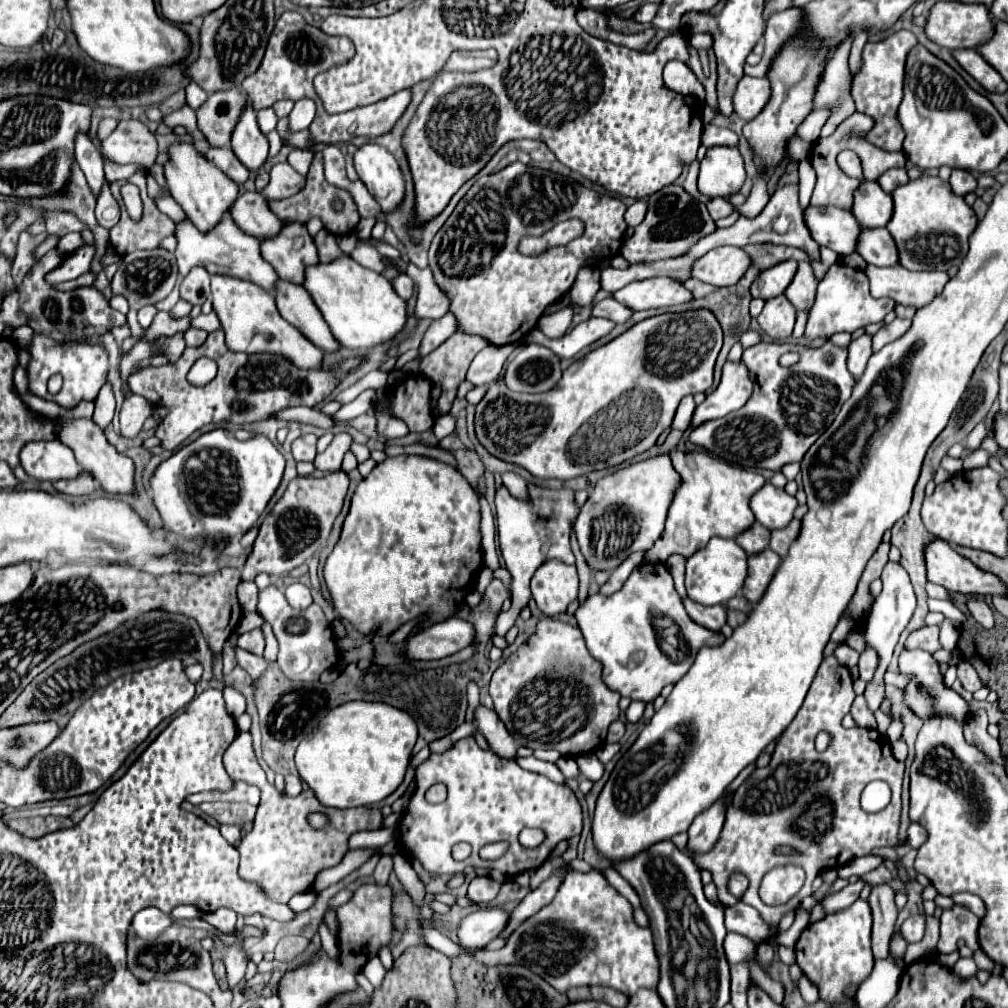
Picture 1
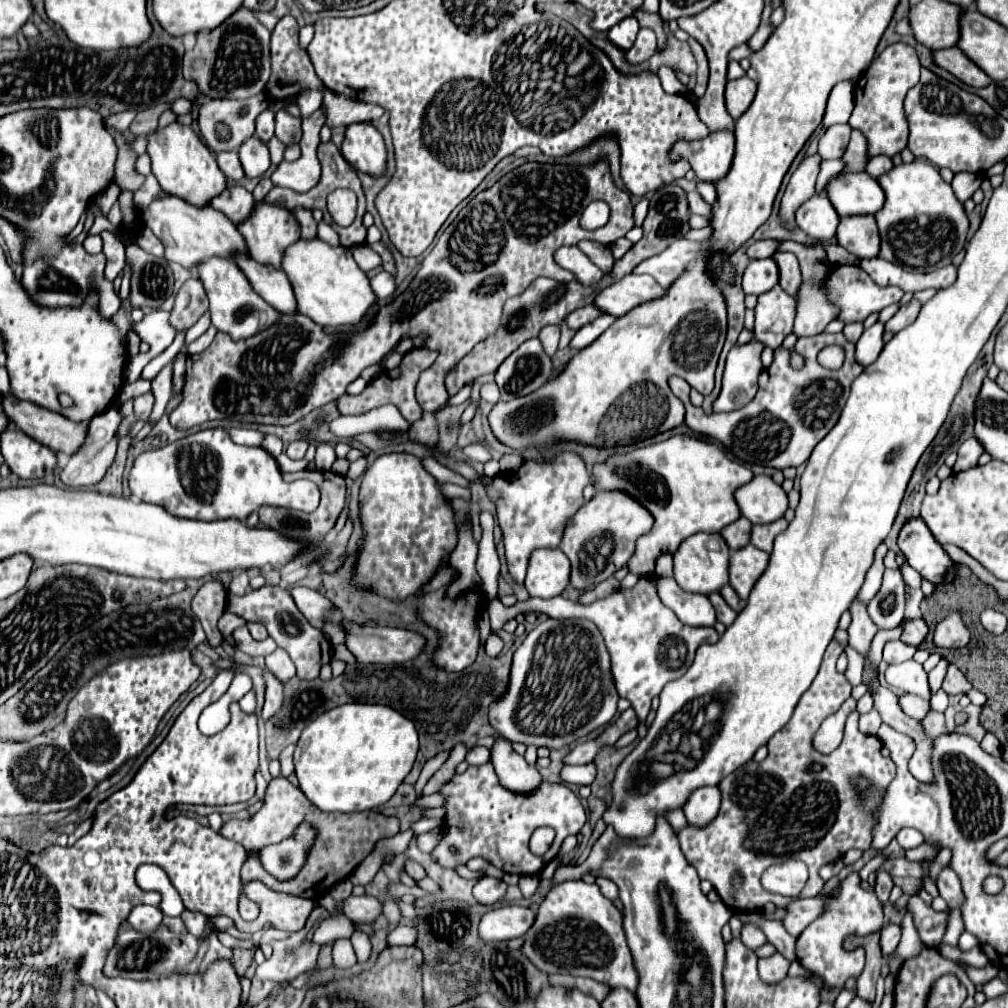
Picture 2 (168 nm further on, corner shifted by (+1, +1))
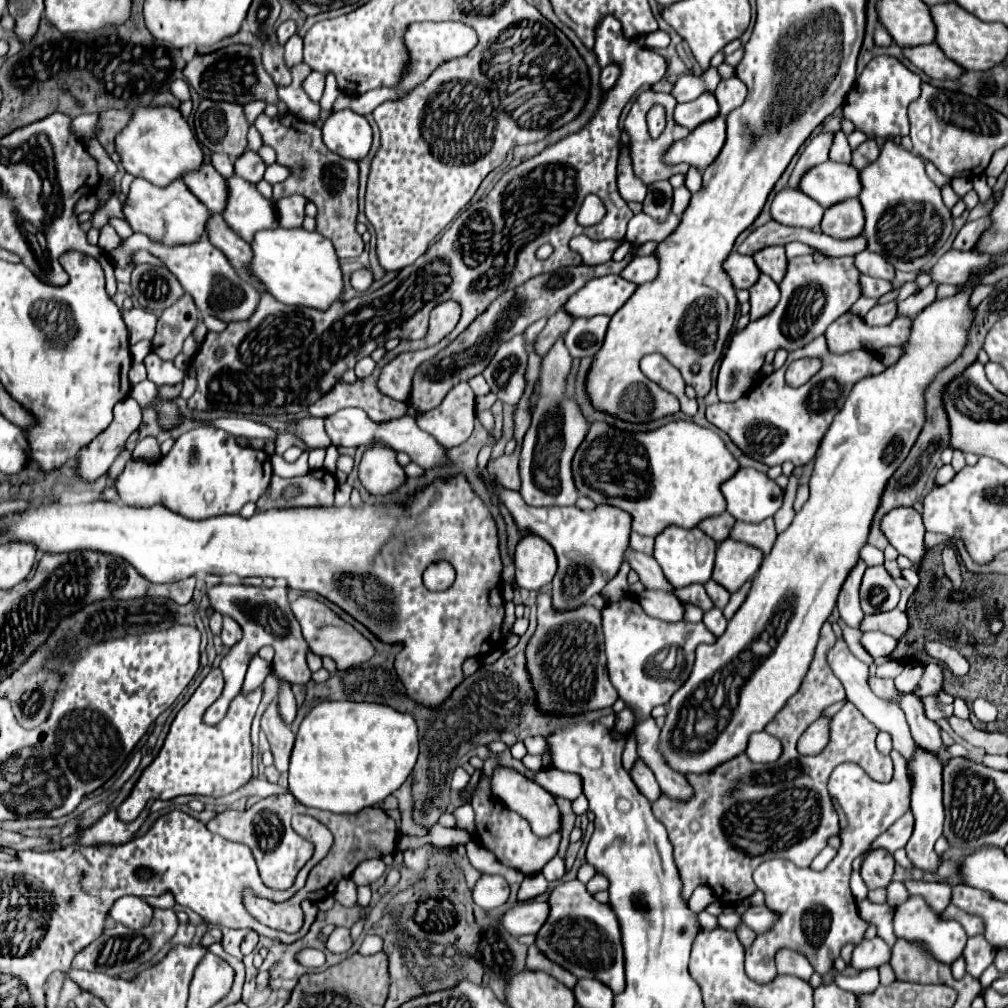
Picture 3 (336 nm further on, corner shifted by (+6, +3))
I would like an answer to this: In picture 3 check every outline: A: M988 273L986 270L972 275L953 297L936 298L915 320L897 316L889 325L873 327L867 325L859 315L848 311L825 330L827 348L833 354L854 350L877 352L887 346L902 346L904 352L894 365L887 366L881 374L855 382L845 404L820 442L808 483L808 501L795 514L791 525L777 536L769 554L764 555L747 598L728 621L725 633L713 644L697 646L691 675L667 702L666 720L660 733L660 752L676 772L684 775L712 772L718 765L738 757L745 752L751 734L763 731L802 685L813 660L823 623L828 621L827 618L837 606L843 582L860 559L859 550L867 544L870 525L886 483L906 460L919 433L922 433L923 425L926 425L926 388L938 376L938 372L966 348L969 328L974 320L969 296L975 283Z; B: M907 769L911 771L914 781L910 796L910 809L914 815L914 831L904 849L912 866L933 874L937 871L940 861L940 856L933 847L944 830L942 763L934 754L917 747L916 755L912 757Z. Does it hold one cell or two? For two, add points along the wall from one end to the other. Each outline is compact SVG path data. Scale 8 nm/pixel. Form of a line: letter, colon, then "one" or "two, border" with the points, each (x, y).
A: two, border (912, 320), (907, 341), (902, 346)
B: one

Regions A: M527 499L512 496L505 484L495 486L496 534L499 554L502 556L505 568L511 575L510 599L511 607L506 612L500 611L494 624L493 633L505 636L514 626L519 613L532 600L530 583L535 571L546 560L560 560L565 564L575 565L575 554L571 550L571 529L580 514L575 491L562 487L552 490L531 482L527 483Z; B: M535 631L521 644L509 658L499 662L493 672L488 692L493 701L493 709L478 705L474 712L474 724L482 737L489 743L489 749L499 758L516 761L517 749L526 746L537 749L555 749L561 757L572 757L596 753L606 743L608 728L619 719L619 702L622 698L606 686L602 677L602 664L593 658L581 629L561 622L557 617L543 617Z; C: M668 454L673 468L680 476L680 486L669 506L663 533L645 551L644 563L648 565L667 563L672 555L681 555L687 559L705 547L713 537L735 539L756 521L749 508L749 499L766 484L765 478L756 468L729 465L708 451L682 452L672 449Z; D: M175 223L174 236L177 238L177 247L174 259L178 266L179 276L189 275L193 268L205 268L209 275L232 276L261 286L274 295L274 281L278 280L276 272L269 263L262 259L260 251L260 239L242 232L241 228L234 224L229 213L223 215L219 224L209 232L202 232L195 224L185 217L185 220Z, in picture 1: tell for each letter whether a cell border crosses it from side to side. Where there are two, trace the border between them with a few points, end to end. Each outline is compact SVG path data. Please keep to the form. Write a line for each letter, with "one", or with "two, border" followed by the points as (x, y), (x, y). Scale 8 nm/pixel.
A: one
B: two, border (492, 709), (514, 739), (517, 747)
C: one
D: one

